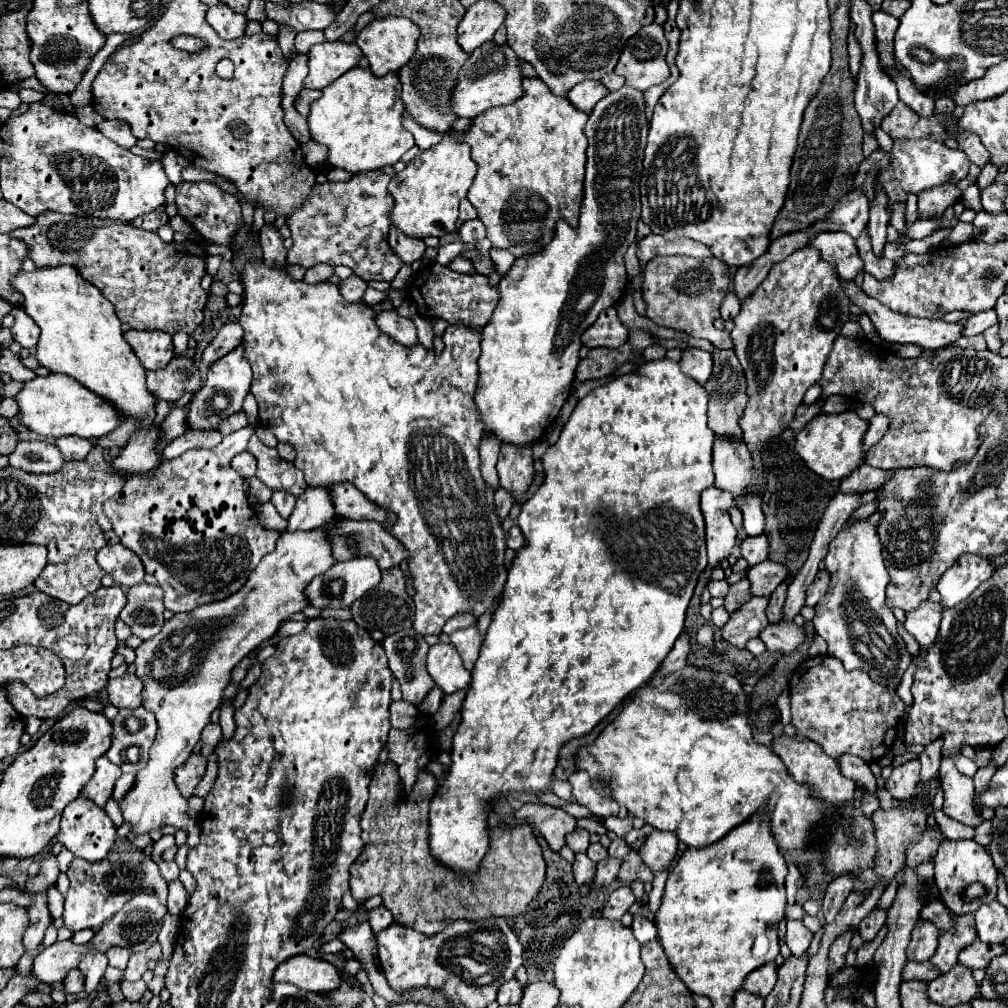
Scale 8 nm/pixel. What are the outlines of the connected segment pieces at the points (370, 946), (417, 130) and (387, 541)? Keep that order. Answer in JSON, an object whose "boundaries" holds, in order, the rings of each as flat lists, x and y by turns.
{"boundaries":[[[362,922,362,924,356,924,356,926,346,926,338,934,338,940,342,940,354,952,356,960,364,962,376,994,384,996,386,1002,396,1002,396,1000,404,1002,398,994,392,992,392,988,386,984,384,974,380,972,380,964,378,964,378,956,376,956,376,936,374,936,368,922]],[[404,108,404,114,402,114,402,124,404,124,406,130,412,132,412,136,416,140,416,146,420,150,428,150,428,148,436,146,446,134,450,134,450,132,436,132,436,130,428,130,428,128,420,126,418,122,414,122,414,118,410,116,410,112,406,108]],[[336,514,328,524,328,540,330,540,336,562,372,556,372,558,376,558,378,568,386,570,386,568,398,566,402,560,408,558,408,550,404,548,404,544,400,544,382,524,378,524,374,520,370,520,370,522,368,520,350,520,350,518]]]}

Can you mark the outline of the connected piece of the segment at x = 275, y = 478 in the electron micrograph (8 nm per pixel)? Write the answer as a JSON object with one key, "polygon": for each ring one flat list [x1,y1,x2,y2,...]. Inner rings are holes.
{"polygon":[[252,436,246,450,258,460,256,478,264,482,270,490,286,490,294,496,300,496,300,492,304,492,304,488,308,486,304,482,304,474,294,464,282,464,276,448,264,446,258,436]]}

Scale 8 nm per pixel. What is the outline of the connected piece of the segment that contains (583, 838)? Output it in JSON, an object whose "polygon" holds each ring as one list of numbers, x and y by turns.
{"polygon":[[576,828,574,832,570,832,568,836,566,836,566,844,574,850,574,852,586,852,586,848,588,848,588,830,582,830,582,828]]}

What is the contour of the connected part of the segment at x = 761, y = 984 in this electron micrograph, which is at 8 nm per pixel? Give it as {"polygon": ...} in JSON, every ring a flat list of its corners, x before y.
{"polygon":[[768,962,764,964,764,968,756,968,756,972,748,974,748,980,744,980,742,990,764,998,770,994,774,984,776,984,776,964]]}

